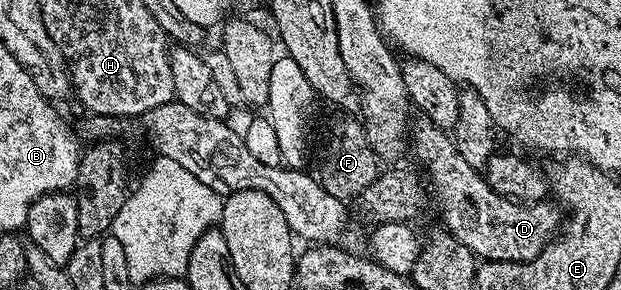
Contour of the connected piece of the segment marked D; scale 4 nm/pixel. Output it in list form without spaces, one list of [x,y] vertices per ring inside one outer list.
[[[431,123],[417,134],[415,158],[425,167],[429,190],[441,210],[442,227],[486,261],[531,262],[554,239],[563,224],[556,204],[520,202],[494,191],[486,177],[457,152],[452,135]]]

